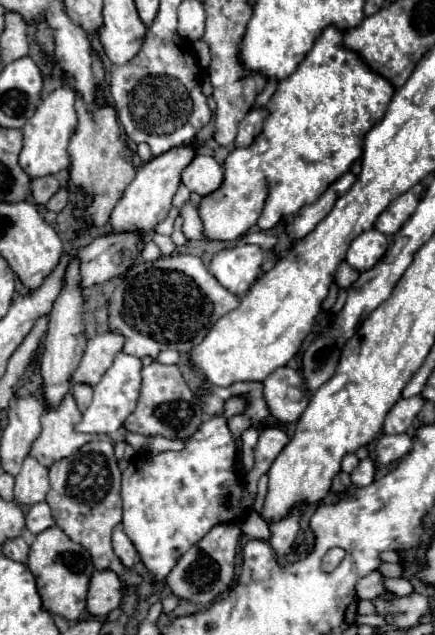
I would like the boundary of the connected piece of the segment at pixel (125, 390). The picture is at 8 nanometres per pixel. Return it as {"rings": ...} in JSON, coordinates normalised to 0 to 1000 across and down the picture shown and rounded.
{"rings":[[[276,553],[257,572],[257,578],[239,587],[239,594],[230,597],[225,606],[216,606],[216,628],[207,635],[207,641],[193,647],[189,663],[170,672],[175,679],[189,682],[211,682],[211,685],[248,685],[262,682],[267,676],[276,676],[290,663],[290,657],[308,647],[317,625],[322,625],[322,581],[326,572],[317,562],[308,559],[290,559],[285,553]]]}

